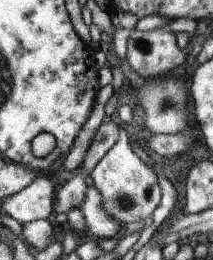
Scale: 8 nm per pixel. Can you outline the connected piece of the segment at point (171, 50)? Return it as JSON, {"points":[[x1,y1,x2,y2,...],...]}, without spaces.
{"points":[[135,27,130,30,127,61,140,77,156,78,166,72,175,72,191,58,192,52,180,50,175,34,166,29,140,31]]}

